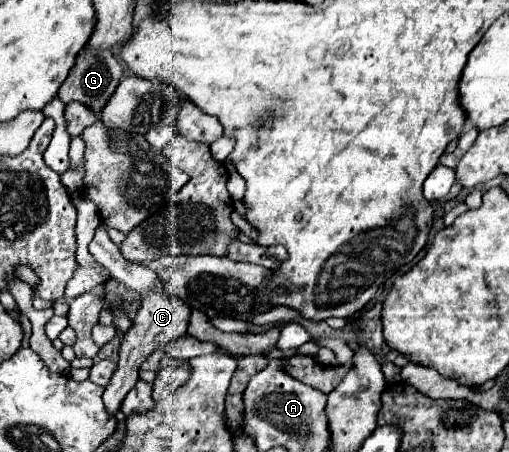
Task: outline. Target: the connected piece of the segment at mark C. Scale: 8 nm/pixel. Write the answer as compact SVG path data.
M100 222L100 226L96 228L96 234L90 242L90 254L96 258L98 264L102 264L112 278L116 278L118 282L122 282L124 286L128 286L130 290L138 292L142 296L140 300L140 308L138 314L134 318L134 328L126 332L126 338L120 346L120 360L118 360L118 368L110 378L110 384L104 390L104 406L108 416L116 416L116 412L120 410L120 404L126 396L126 392L130 388L134 388L134 384L138 382L138 368L144 362L144 358L154 352L156 348L160 348L166 342L174 342L180 336L186 334L188 328L188 320L190 320L190 312L192 308L188 304L184 304L182 300L170 296L168 292L162 292L162 280L158 280L158 274L152 268L146 268L140 262L132 262L126 260L122 256L122 252L118 252L118 246L110 240L108 232L106 232L106 224Z

